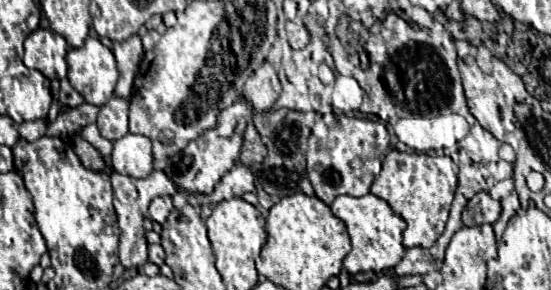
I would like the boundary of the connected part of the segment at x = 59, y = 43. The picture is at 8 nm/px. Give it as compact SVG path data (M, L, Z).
M36 29L24 41L24 65L40 71L48 79L64 79L68 43L62 35L50 29Z

